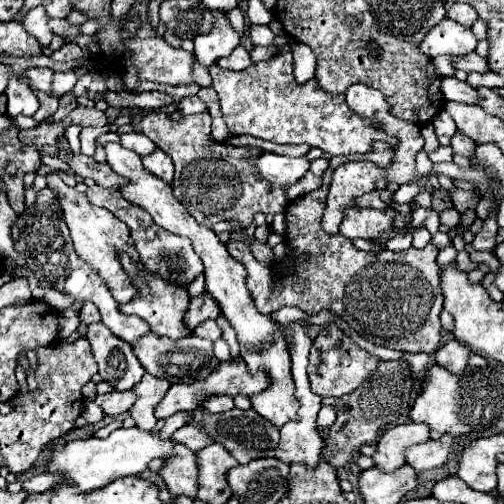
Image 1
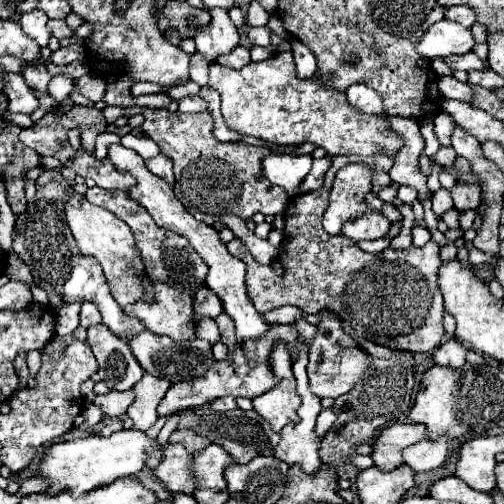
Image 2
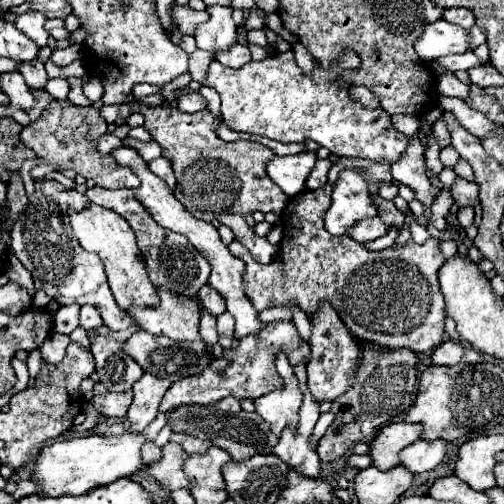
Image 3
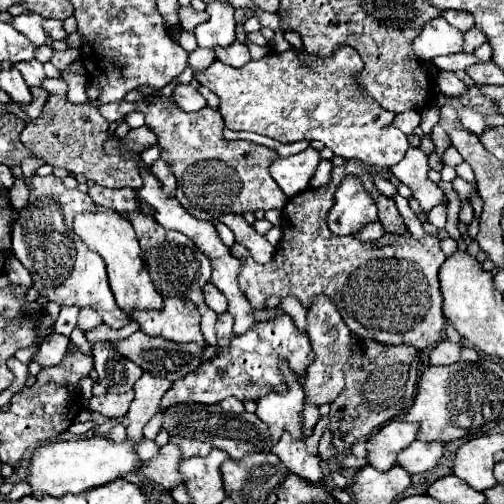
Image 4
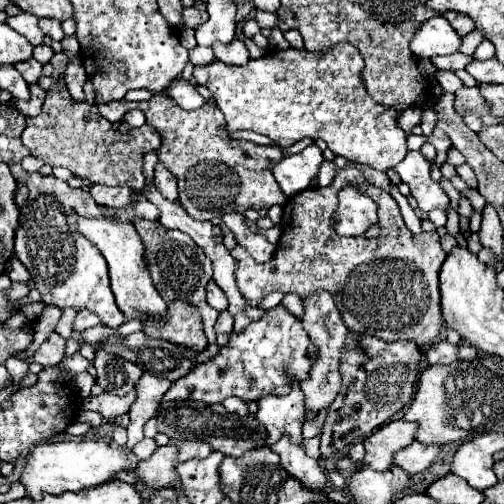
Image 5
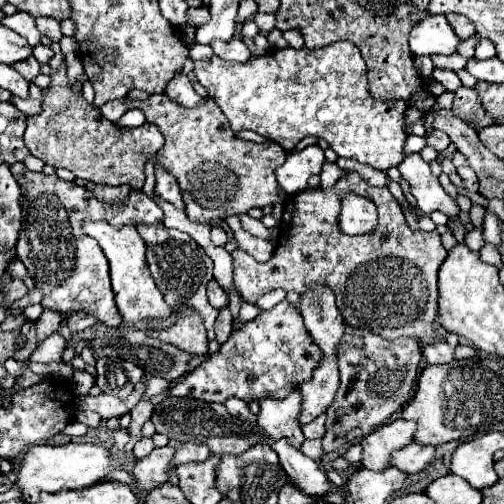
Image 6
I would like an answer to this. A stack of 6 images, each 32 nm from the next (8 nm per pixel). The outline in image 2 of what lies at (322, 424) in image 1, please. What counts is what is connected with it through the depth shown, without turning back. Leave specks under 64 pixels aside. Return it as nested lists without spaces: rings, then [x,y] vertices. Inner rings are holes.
[[[331,408],[322,409],[315,426],[315,432],[322,438],[326,435],[326,432],[331,428],[332,424],[336,421],[336,414]]]

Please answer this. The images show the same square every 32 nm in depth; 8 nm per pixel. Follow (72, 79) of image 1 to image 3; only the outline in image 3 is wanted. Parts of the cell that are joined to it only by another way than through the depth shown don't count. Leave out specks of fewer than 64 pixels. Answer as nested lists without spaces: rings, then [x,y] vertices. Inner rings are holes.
[[[50,78],[48,80],[48,88],[46,92],[56,98],[56,100],[66,100],[68,98],[68,92],[70,92],[70,82],[66,78]]]

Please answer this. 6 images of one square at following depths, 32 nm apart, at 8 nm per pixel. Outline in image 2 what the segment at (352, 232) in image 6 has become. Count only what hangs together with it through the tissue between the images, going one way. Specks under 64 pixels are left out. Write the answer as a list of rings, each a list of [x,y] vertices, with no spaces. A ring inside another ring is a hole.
[[[348,164],[336,172],[330,204],[324,212],[324,230],[328,234],[340,234],[344,220],[372,210],[364,204],[364,194],[372,190],[374,174],[368,164]]]

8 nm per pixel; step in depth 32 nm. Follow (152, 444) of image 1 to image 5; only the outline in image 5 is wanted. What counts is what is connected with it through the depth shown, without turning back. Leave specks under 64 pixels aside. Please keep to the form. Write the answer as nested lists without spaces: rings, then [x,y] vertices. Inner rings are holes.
[[[82,440],[82,442],[48,442],[36,446],[30,456],[28,464],[22,472],[20,482],[28,488],[30,498],[40,498],[42,492],[60,496],[64,492],[80,492],[98,484],[110,482],[118,472],[132,470],[136,466],[132,450],[126,446],[106,444],[106,440]]]

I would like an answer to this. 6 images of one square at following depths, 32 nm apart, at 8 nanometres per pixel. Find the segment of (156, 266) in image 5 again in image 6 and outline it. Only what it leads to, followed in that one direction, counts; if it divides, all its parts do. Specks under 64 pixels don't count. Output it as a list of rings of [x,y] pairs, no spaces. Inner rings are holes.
[[[144,224],[144,228],[138,228],[138,234],[146,242],[146,260],[152,272],[152,278],[156,286],[160,288],[164,300],[178,308],[180,304],[192,306],[202,318],[204,326],[208,330],[208,340],[214,340],[214,322],[218,316],[218,310],[212,308],[206,300],[206,284],[212,280],[212,260],[204,254],[204,250],[184,232],[164,228],[162,224]]]

